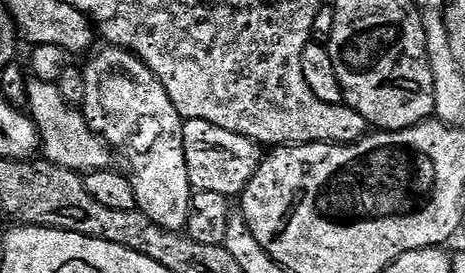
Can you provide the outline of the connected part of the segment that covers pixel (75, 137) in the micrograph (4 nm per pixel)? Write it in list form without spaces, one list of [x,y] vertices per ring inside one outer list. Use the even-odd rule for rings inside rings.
[[[40,81],[30,82],[27,107],[32,121],[40,131],[41,151],[46,160],[78,173],[88,173],[108,166],[110,152],[102,151],[99,147],[93,147],[89,151],[86,143],[83,142],[86,132],[82,112],[68,105],[56,84]]]

